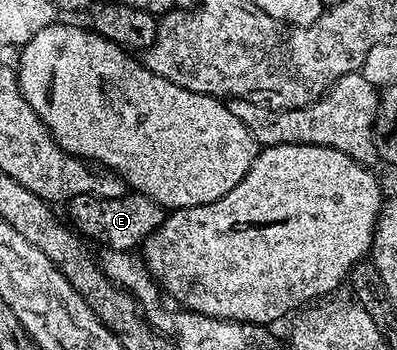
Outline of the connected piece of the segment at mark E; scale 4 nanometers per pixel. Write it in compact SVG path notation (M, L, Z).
M134 191L128 192L117 199L101 199L93 195L77 195L70 201L69 209L71 209L72 221L70 221L70 224L84 238L99 236L104 241L102 244L106 248L122 249L124 251L138 250L143 242L147 240L147 237L153 235L157 231L157 227L161 227L165 216L165 210L162 205Z

